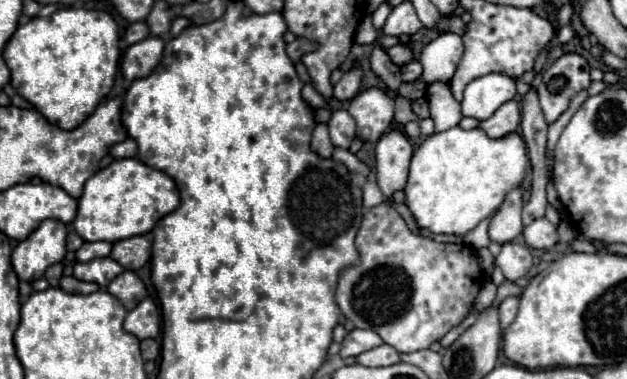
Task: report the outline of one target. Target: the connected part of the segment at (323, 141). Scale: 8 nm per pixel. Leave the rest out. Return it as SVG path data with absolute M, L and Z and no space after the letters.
M316 124L312 132L312 150L324 158L330 158L334 152L334 146L328 136L328 126L326 124Z

